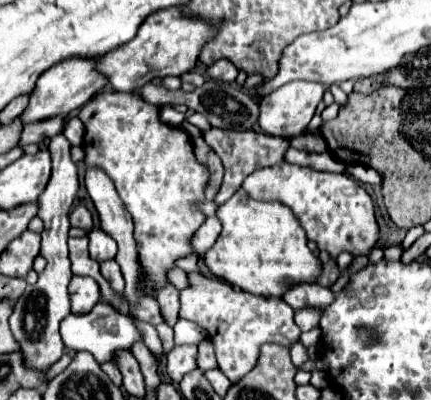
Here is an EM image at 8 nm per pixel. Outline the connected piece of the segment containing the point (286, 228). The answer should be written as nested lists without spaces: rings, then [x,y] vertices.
[[[239,189],[227,203],[219,205],[217,219],[223,229],[215,245],[203,253],[205,265],[213,277],[227,281],[255,295],[277,295],[291,283],[315,281],[321,273],[321,261],[307,247],[307,235],[295,213],[279,201],[257,201]]]

